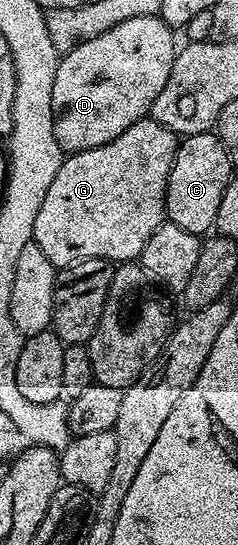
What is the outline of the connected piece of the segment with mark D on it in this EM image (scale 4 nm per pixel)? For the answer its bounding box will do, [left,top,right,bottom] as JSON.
[53,16,177,154]

